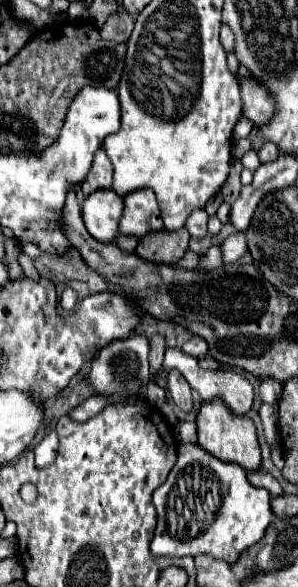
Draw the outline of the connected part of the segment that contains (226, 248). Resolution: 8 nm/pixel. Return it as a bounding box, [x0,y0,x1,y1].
[218,233,246,263]

